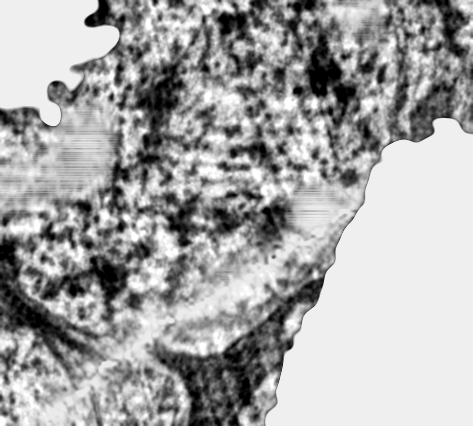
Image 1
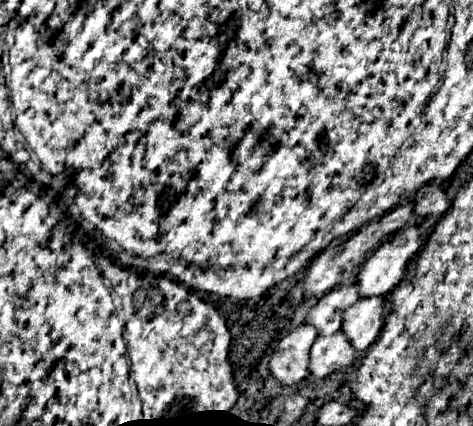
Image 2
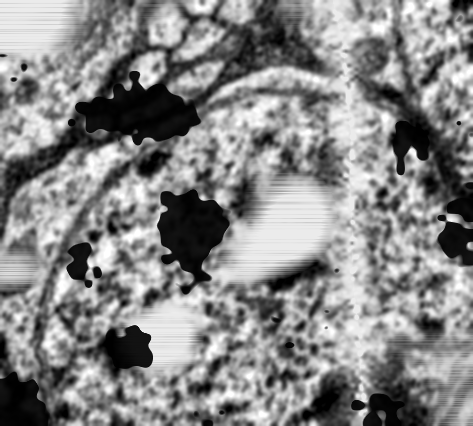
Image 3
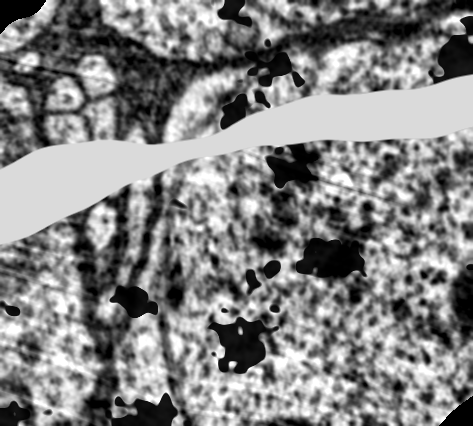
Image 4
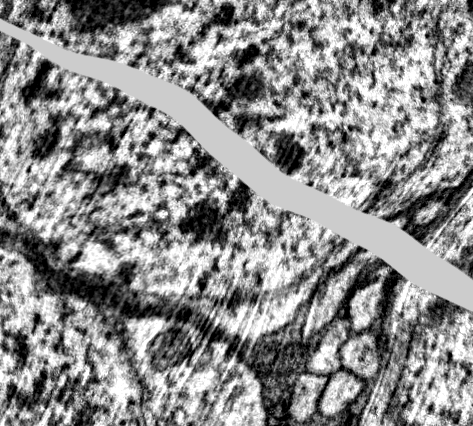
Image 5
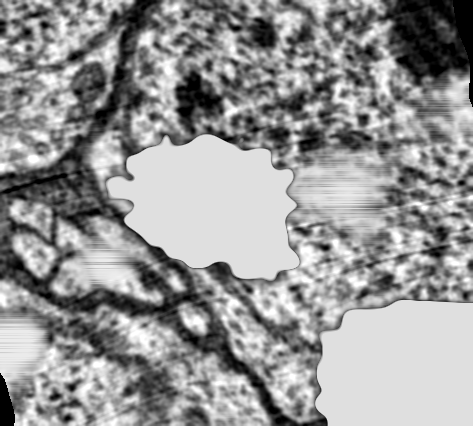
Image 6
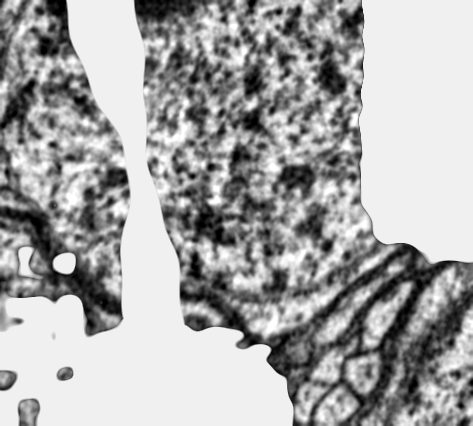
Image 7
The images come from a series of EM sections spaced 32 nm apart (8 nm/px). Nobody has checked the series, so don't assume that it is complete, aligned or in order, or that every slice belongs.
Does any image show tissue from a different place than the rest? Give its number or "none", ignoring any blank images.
none

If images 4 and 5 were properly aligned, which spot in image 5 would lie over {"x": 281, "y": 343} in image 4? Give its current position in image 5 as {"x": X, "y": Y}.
{"x": 332, "y": 61}

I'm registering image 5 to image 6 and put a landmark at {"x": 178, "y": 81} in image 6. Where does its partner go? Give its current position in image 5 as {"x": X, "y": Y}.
{"x": 190, "y": 241}

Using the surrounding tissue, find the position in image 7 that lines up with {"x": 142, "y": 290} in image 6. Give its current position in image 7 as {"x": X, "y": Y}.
{"x": 400, "y": 298}

